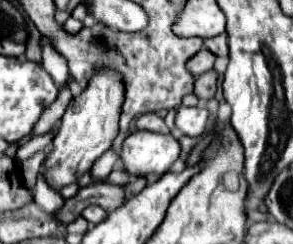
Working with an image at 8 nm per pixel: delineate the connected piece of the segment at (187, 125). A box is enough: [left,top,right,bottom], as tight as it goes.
[175,107,207,137]

